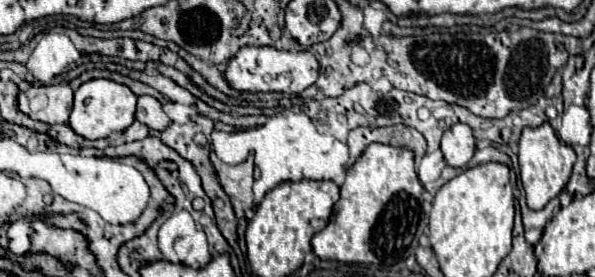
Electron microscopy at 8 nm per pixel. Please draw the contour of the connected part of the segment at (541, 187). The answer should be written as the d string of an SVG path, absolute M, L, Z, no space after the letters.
M543 123L539 127L525 127L519 139L517 155L519 155L521 183L527 193L529 209L543 209L553 197L557 197L565 189L571 177L571 167L577 157L573 147L563 143L549 123Z

